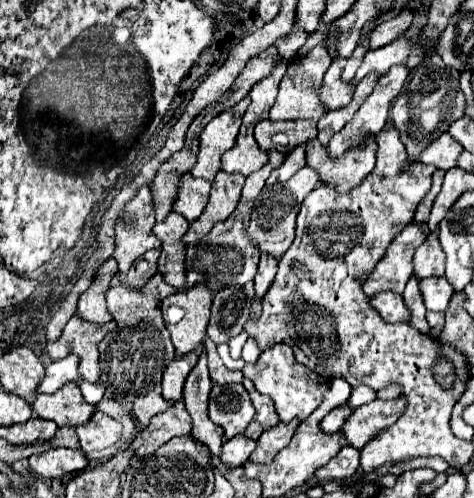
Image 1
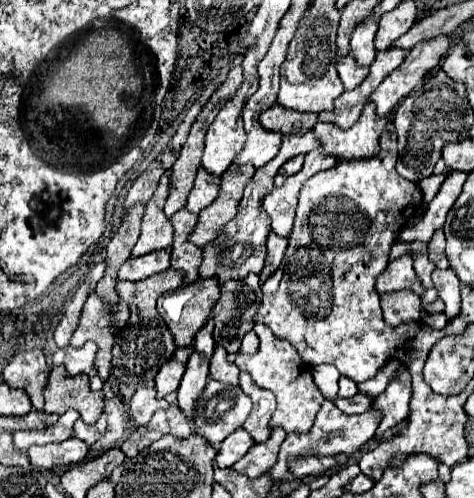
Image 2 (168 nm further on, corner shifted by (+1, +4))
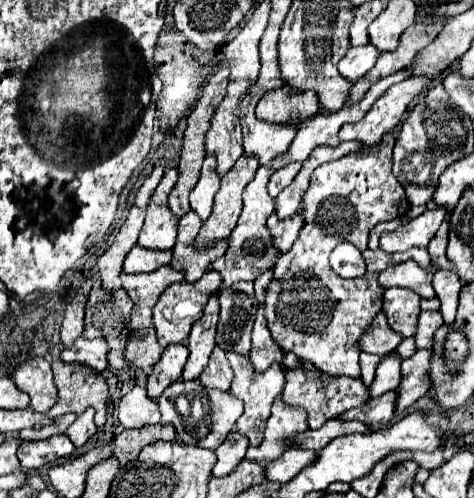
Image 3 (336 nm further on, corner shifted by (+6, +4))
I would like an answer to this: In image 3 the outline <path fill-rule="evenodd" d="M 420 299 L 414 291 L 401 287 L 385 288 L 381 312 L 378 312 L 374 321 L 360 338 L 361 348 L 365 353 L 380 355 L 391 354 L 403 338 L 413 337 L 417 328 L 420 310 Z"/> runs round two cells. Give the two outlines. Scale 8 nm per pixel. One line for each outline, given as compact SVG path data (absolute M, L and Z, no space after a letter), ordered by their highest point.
M385 288L381 314L386 315L390 330L399 333L402 338L414 336L421 313L420 299L421 297L410 289Z
M378 312L374 321L360 338L361 348L365 353L380 355L381 357L391 354L403 338L399 333L390 330L386 315Z

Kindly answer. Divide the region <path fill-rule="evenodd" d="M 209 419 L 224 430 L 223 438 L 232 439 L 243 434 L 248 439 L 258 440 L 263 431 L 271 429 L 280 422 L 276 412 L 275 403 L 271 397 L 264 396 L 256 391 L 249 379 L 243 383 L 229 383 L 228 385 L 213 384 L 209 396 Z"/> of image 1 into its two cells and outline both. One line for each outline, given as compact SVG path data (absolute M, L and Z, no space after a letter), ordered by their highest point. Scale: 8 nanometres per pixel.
M244 378L243 385L248 391L253 407L255 407L254 418L252 418L243 435L248 439L258 440L263 431L276 426L280 422L280 418L271 397L264 396L256 391L254 384L249 379Z
M243 383L213 384L208 409L209 419L224 430L225 440L244 434L255 415L255 407Z

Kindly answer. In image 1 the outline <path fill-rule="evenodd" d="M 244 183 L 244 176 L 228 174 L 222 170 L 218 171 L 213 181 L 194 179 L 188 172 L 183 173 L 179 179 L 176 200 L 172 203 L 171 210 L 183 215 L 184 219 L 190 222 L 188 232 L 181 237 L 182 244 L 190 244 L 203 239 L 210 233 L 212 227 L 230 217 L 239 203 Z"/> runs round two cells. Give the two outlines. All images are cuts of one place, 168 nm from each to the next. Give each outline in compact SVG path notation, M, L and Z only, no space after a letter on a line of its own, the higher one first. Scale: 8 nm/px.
M219 170L213 181L207 205L195 221L190 222L188 232L181 237L182 244L203 239L217 223L224 222L239 203L245 178Z
M183 173L179 179L176 200L172 203L172 210L184 216L189 222L195 221L204 211L211 190L211 181L194 179Z

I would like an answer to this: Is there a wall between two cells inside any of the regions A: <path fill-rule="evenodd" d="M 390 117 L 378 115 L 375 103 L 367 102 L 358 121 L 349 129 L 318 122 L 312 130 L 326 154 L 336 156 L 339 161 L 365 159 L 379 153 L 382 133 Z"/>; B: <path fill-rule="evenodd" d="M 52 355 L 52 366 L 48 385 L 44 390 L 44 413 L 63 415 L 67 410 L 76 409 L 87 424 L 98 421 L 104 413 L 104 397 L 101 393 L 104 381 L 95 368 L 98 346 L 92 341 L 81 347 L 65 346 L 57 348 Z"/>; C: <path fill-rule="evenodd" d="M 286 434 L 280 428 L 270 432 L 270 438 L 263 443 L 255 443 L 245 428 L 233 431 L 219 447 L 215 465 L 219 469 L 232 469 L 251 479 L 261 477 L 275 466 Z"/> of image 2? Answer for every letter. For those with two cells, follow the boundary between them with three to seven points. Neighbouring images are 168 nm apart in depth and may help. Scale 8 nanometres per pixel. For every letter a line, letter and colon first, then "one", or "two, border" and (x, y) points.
A: one
B: two, border (53, 366), (61, 365), (69, 374), (86, 374), (90, 387), (100, 390)
C: two, border (255, 443), (242, 457), (229, 468)

